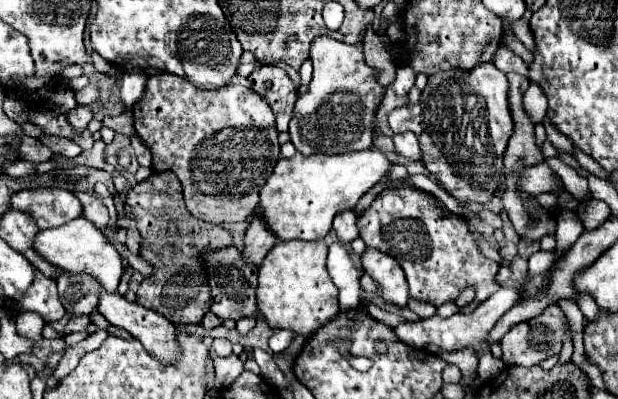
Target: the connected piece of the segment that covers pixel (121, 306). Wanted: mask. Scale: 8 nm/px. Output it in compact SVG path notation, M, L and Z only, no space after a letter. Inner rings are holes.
M101 289L101 293L99 293L99 305L97 305L97 311L111 323L111 325L115 325L115 327L119 327L119 329L125 329L125 331L129 331L133 337L137 337L141 343L143 343L143 347L153 355L153 357L157 357L161 363L175 363L175 361L179 361L179 347L177 347L177 341L175 341L175 337L177 337L177 329L175 329L175 325L171 323L171 321L167 321L163 315L159 315L157 311L149 311L149 309L145 309L143 305L139 305L139 303L129 303L123 295L119 295L117 291L113 291L113 293L109 293L109 291L105 291L105 289Z

